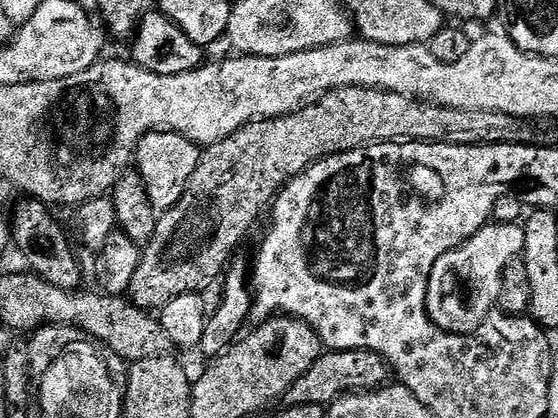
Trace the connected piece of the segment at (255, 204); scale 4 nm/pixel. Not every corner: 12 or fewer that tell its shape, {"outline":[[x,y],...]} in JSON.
{"outline":[[342,87],[207,146],[127,296],[225,272],[277,193],[386,141],[533,140],[498,111]]}

